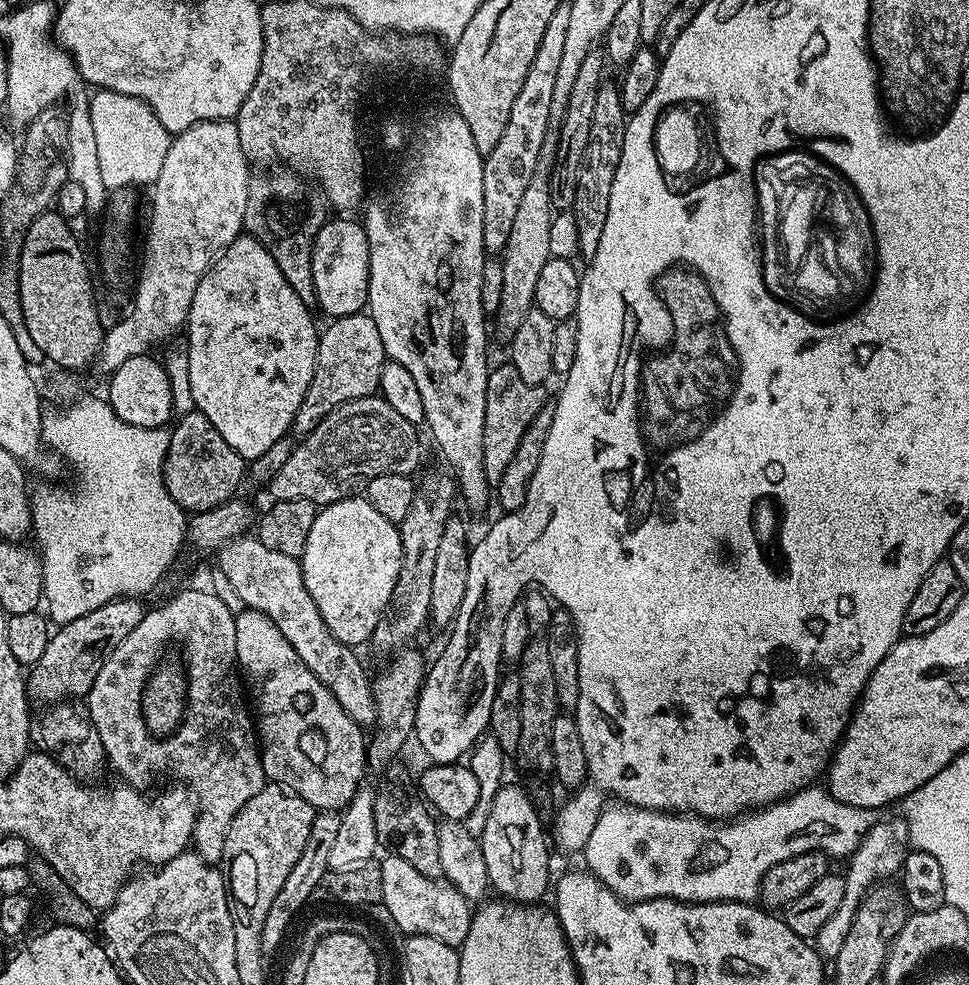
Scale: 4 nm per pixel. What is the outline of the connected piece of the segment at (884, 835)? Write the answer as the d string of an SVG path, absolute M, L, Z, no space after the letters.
M896 814L889 820L877 819L873 823L871 830L862 838L862 842L852 851L852 855L847 857L848 869L843 869L842 872L844 877L842 906L838 906L834 918L830 918L814 938L814 947L821 957L834 958L838 950L842 950L842 941L850 930L850 922L858 906L864 901L865 894L876 884L891 881L903 868L904 859L908 857L909 851L908 821L903 815Z

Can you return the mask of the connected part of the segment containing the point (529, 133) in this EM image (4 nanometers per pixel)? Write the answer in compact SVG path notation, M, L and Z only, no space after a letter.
M561 2L558 10L554 10L554 15L550 17L546 31L542 34L542 42L538 42L538 52L534 54L534 62L530 62L530 70L526 70L522 90L518 90L518 98L514 98L514 106L510 106L510 116L506 121L506 128L502 130L502 138L498 138L494 150L484 156L482 242L485 253L503 253L510 230L514 226L514 217L518 215L522 194L526 194L526 186L530 186L530 178L536 169L542 142L546 142L554 77L558 75L558 61L562 59L562 45L566 43L566 25L569 22L570 3Z

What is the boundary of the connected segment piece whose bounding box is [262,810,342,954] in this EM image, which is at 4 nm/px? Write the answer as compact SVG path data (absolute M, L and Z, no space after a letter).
M336 810L317 811L314 822L310 826L310 835L306 837L306 846L302 849L302 855L298 862L294 862L294 870L290 870L290 878L282 884L282 890L278 890L278 898L274 898L274 906L270 906L270 914L266 914L266 926L262 926L262 950L265 954L272 951L280 944L280 939L288 932L288 923L292 920L292 908L300 908L312 896L316 887L321 887L322 881L329 875L330 849L338 835L338 829L342 827L340 812Z

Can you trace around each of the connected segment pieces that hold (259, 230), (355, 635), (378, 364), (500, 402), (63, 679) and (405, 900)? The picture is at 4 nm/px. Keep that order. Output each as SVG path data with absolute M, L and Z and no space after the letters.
M292 170L269 172L272 172L269 176L249 175L244 232L266 248L270 258L278 262L278 270L282 270L282 278L290 282L294 294L298 294L304 304L312 306L316 304L312 241L329 219L330 205L319 187L313 186L303 175Z
M349 498L326 504L317 511L314 526L310 526L310 538L306 538L306 550L298 559L306 590L314 600L314 606L318 606L318 614L322 614L322 622L330 634L339 644L367 645L387 609L394 582L398 582L398 570L402 566L399 527L382 518L367 498Z
M367 311L355 312L349 316L338 316L331 321L328 329L319 333L316 341L316 365L314 378L306 390L306 398L291 426L297 437L311 434L318 422L330 415L338 406L351 400L373 395L380 387L380 375L386 363L382 338L378 338L378 326Z
M504 362L491 369L486 382L486 426L482 430L482 466L486 470L489 485L502 482L502 474L506 474L506 465L514 458L518 450L518 442L522 442L522 434L534 422L536 415L544 408L545 389L538 384L525 382L514 370L510 362Z
M136 598L111 600L106 602L106 606L98 606L98 610L90 610L90 614L82 614L82 618L74 618L74 622L59 625L49 635L48 645L42 658L38 658L38 662L31 665L27 673L26 689L29 697L33 701L41 700L41 705L44 706L87 697L88 691L94 686L94 678L98 678L98 670L102 670L102 662L106 662L106 658L114 654L114 646L118 646L118 642L122 642L122 638L126 638L126 634L130 634L130 630L134 630L138 622L142 622L146 608L140 603L141 601Z
M389 854L384 858L379 861L382 870L382 908L404 931L403 935L438 938L438 942L446 942L452 948L459 949L466 934L470 934L473 909L468 899L452 884L420 874L403 858Z

